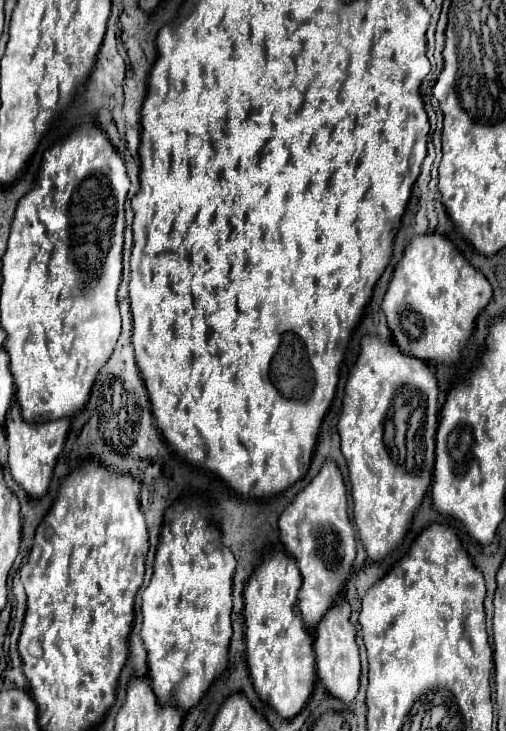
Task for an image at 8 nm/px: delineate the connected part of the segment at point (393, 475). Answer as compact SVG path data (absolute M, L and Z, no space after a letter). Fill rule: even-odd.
M374 334L360 340L360 354L344 388L338 434L350 472L354 524L372 562L382 560L402 542L410 528L414 510L420 506L432 482L434 440L438 428L438 394L436 374L428 362L410 358L410 354L402 354L402 350L398 350L392 340L382 340Z

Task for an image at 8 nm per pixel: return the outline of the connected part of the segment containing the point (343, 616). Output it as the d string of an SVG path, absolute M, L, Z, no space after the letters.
M338 596L334 606L318 622L316 634L314 634L314 652L316 652L318 680L326 686L326 690L334 698L350 704L358 692L360 656L358 656L358 644L356 644L356 628L350 622L350 606L344 600L344 596Z

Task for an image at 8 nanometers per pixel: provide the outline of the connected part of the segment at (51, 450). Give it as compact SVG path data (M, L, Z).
M12 404L8 416L6 416L6 440L8 440L8 462L12 470L12 478L32 496L40 498L46 494L52 470L56 464L58 454L62 452L66 434L70 428L70 418L58 418L56 422L48 424L28 424L22 418L22 412L18 410L18 404Z

